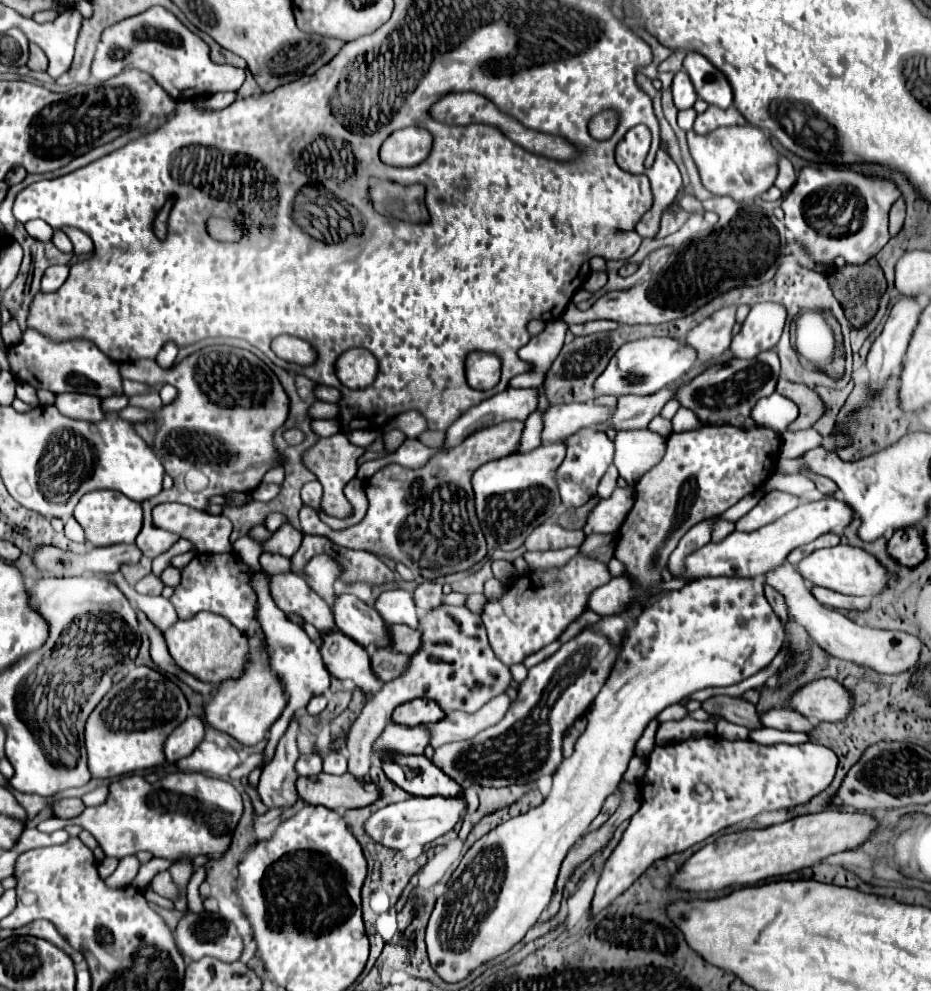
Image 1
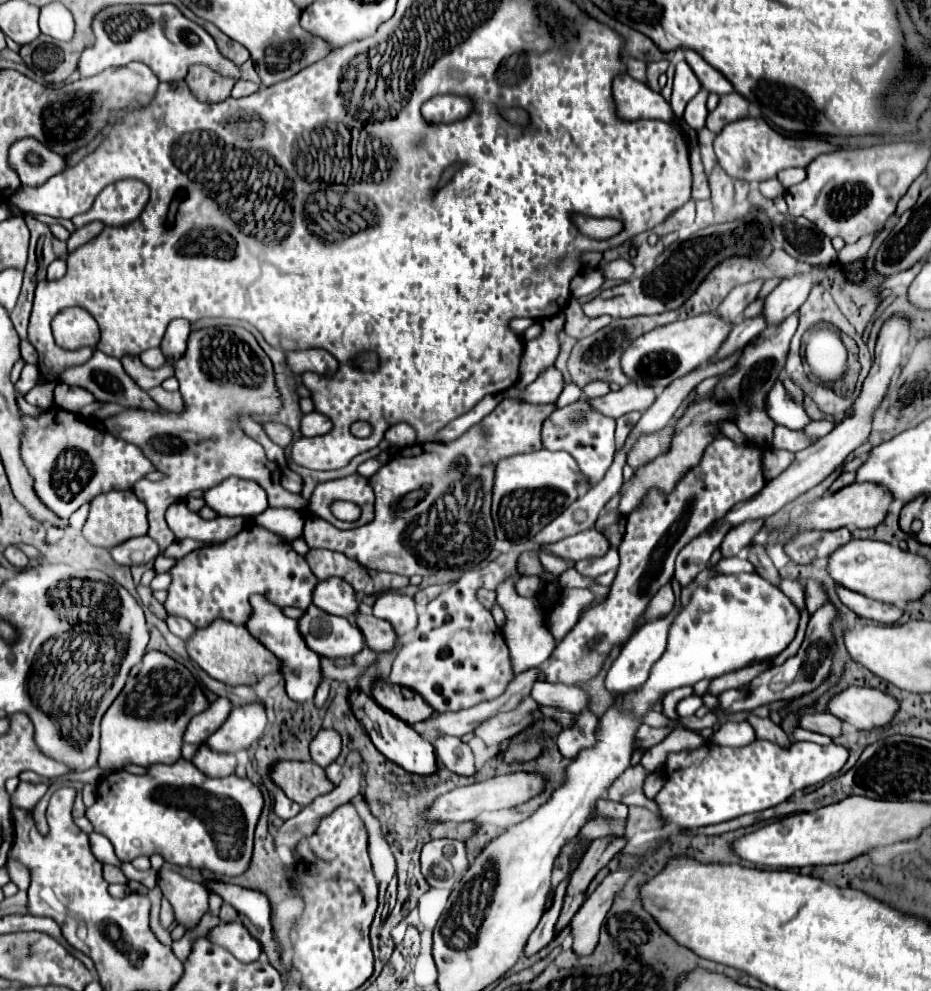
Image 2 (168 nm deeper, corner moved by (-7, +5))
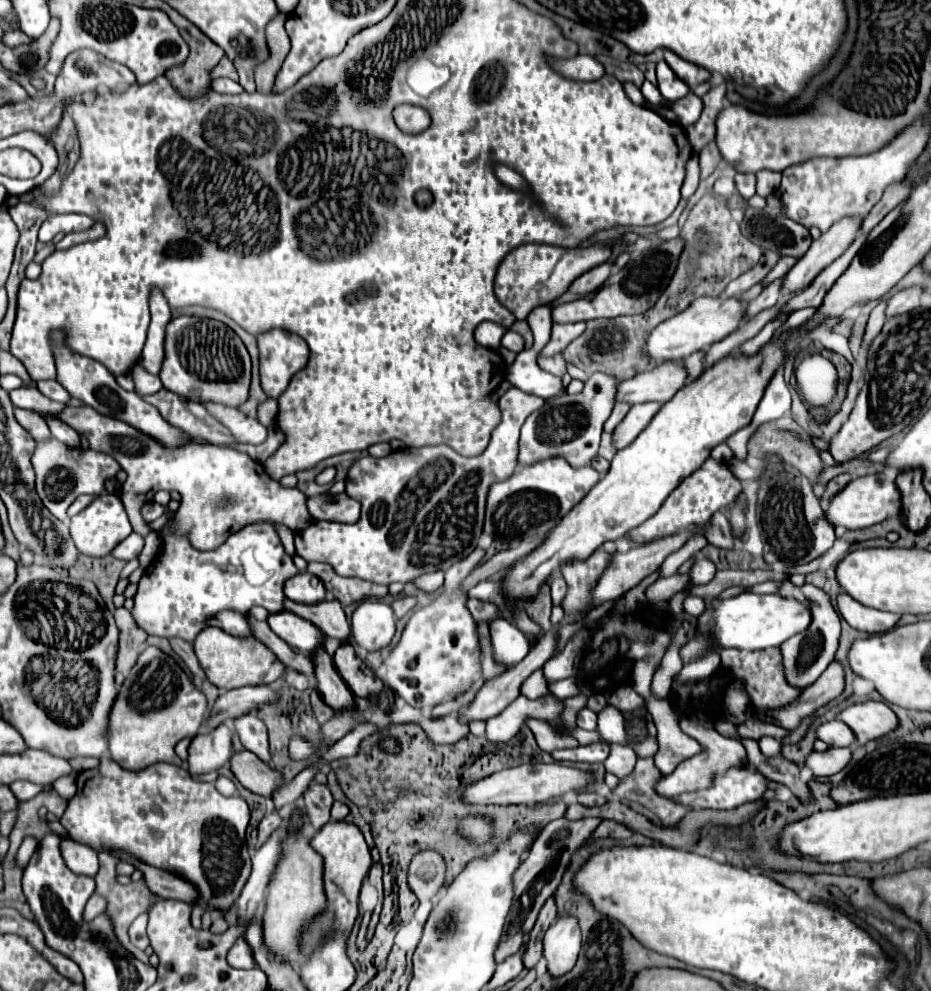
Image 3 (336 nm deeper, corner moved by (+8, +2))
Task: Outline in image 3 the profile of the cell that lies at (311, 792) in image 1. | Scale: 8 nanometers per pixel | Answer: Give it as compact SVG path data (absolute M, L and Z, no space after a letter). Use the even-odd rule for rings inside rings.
M247 750L233 754L231 770L247 790L265 798L271 798L283 782L281 772L277 772L273 766L265 764L259 756L253 756L253 752Z

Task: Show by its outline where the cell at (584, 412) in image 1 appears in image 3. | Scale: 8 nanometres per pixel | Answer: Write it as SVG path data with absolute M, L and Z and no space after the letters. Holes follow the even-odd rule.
M669 362L659 364L645 374L637 374L617 386L615 402L625 402L629 406L643 402L667 402L687 380L683 364Z

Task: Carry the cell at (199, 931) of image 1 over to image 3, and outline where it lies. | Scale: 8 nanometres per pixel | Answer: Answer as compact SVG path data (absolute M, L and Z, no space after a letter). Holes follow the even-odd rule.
M237 938L235 944L231 946L231 950L227 952L227 962L233 968L255 968L255 960L253 960L253 952L249 948L249 944L243 938Z

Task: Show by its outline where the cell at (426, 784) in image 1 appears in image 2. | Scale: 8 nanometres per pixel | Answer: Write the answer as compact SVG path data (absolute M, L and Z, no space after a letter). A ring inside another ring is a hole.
M350 689L350 695L348 695L348 701L350 701L350 707L352 707L352 713L354 717L360 721L360 725L368 731L372 743L376 745L376 749L388 757L390 761L394 761L396 765L408 769L410 773L418 773L418 775L428 775L428 773L434 773L436 771L436 753L434 753L434 747L430 741L426 741L420 733L416 733L416 729L404 721L400 721L398 717L394 717L390 711L386 711L384 707L376 705L376 701L366 695L364 691L360 689Z

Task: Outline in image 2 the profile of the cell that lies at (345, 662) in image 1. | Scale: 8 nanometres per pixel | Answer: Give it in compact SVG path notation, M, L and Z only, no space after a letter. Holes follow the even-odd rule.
M310 605L304 611L304 615L298 619L298 631L308 643L308 647L322 657L352 657L364 647L364 637L356 625L352 625L346 617L324 613L322 609L316 609L314 605Z

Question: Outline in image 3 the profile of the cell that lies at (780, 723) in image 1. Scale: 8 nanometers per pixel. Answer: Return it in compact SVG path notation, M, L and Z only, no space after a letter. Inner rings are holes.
M831 720L831 722L825 722L821 724L817 730L815 730L817 738L827 742L829 746L851 746L855 744L855 736L849 728L845 728L845 724L841 720Z

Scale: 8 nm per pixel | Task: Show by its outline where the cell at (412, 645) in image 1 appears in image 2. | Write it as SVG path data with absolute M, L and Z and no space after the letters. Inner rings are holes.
M356 613L354 621L364 635L366 647L370 647L376 653L394 649L396 633L388 621L382 621L382 619L376 619L374 615L364 615L364 613Z

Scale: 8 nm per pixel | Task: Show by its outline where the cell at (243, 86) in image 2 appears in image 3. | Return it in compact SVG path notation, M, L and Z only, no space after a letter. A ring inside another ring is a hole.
M215 78L213 80L213 90L219 94L241 94L243 88L239 82L229 80L229 78Z

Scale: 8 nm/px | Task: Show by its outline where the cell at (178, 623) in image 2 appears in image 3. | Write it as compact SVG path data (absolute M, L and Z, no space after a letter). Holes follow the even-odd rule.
M169 638L169 642L171 642L173 652L175 652L175 654L187 664L187 668L193 672L195 680L201 680L201 678L203 678L203 672L201 672L199 664L197 664L197 658L195 658L195 654L193 654L193 646L191 646L189 642L181 640L181 638Z

